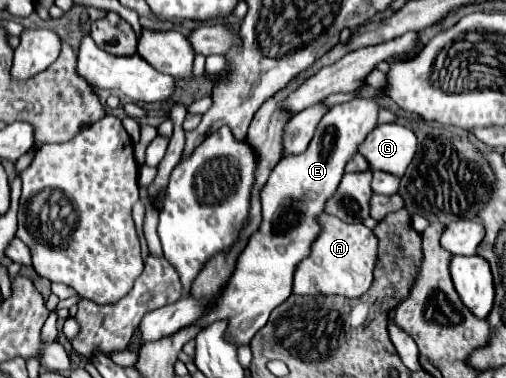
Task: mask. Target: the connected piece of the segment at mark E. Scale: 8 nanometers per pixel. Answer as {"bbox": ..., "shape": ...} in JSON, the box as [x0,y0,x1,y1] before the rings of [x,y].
{"bbox":[140,97,380,345],"shape":[[[364,97],[334,105],[320,121],[308,149],[300,155],[286,155],[270,173],[270,179],[260,191],[262,223],[238,257],[236,273],[226,285],[222,297],[214,305],[194,301],[192,297],[182,297],[168,307],[148,311],[148,315],[144,315],[140,321],[142,341],[156,341],[164,335],[176,333],[186,325],[206,327],[212,321],[228,319],[230,339],[234,339],[238,345],[248,343],[268,321],[270,313],[292,295],[294,271],[310,255],[312,243],[322,231],[318,217],[324,213],[328,199],[336,193],[344,177],[346,163],[358,155],[360,143],[366,139],[370,129],[376,127],[378,107],[380,101]]]}

